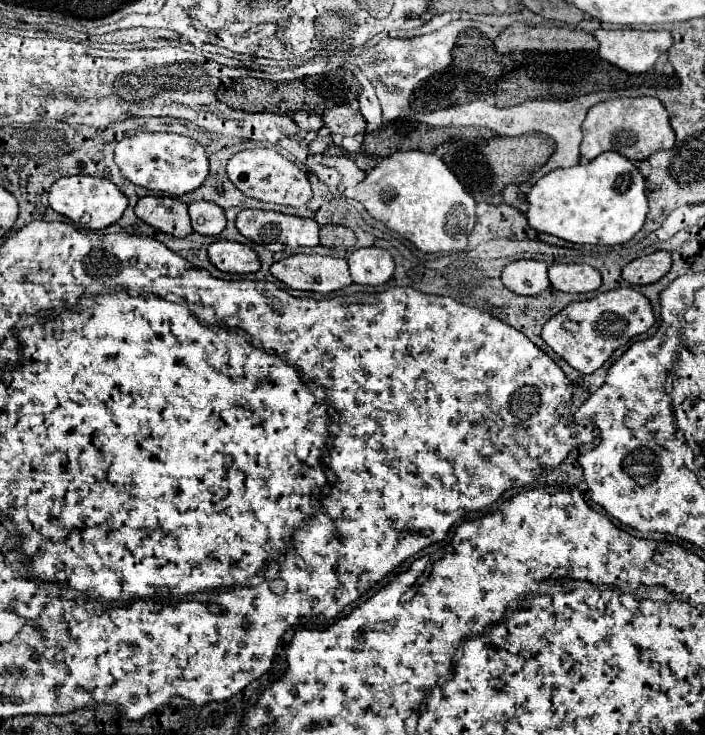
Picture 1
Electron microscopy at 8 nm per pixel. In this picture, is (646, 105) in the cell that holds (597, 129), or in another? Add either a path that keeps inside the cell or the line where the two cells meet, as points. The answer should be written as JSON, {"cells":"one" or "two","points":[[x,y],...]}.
{"cells":"one","points":[[624,126]]}

